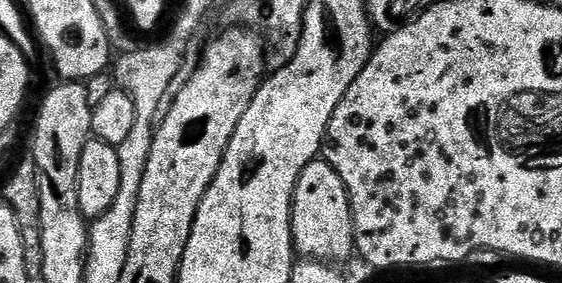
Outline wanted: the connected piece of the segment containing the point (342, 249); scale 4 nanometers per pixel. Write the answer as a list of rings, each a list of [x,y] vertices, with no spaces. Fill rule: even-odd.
[[[321,158],[310,161],[300,174],[294,187],[294,200],[290,204],[290,229],[294,251],[299,257],[323,262],[346,260],[354,252],[354,227],[348,190],[340,182],[340,174]]]

